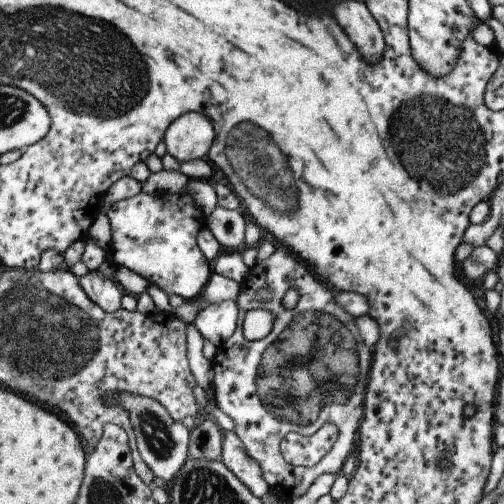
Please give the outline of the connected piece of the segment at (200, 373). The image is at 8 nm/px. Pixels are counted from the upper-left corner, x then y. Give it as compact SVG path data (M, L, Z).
M187 322L187 360L189 360L189 368L191 374L197 382L197 386L201 386L203 390L211 388L211 380L213 380L213 370L211 370L211 362L203 358L201 354L201 344L203 344L203 336L197 332L193 322Z

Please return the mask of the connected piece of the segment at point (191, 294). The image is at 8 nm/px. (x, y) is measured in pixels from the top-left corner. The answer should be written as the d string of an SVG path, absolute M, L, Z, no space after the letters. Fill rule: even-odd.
M187 188L173 196L137 194L115 202L105 216L111 226L111 252L107 254L111 266L133 270L167 296L181 296L185 302L199 298L209 282L211 264L197 246L197 232L205 226L205 216L187 194Z

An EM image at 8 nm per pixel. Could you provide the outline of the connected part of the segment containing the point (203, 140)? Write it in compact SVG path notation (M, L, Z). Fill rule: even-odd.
M185 112L169 124L163 136L167 154L181 164L201 160L205 154L209 154L213 140L213 124L205 114L199 112Z

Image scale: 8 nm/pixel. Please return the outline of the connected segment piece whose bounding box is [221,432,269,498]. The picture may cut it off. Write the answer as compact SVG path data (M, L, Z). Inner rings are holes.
M223 432L221 462L241 480L243 486L247 486L253 496L263 498L269 492L269 484L263 480L261 466L245 452L243 442L233 432Z

